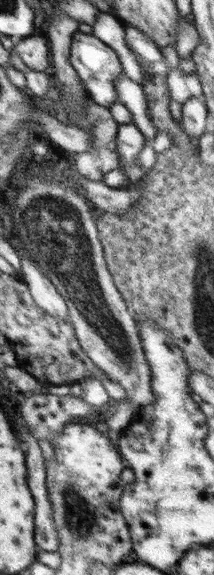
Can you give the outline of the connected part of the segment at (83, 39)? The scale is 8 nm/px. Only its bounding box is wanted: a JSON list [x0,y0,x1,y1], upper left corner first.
[69,31,123,110]

